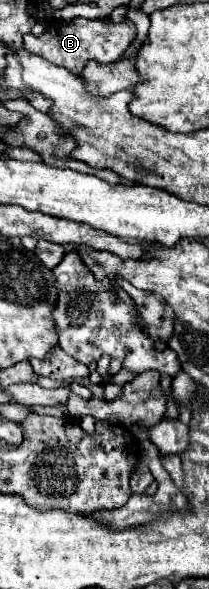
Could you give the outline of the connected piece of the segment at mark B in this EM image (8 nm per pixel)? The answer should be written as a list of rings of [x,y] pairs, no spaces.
[[[73,18],[69,22],[65,20],[51,20],[41,36],[27,34],[25,48],[31,54],[37,54],[55,66],[63,66],[73,74],[81,74],[85,64],[89,60],[95,60],[99,64],[111,64],[117,62],[119,56],[125,52],[125,48],[135,40],[137,28],[131,20],[121,20],[121,22],[111,22],[111,18],[101,18],[101,20],[87,20],[87,18]]]

